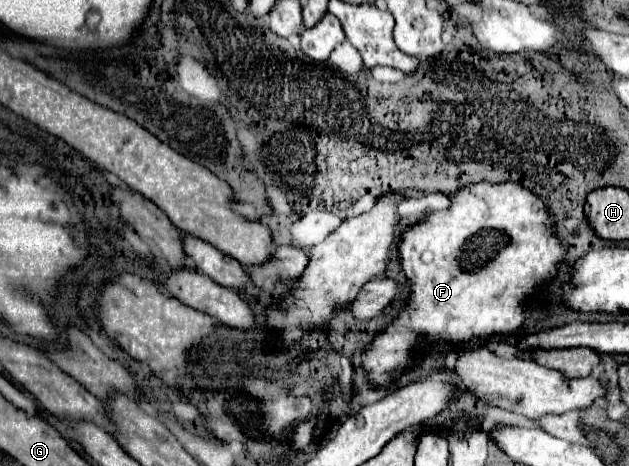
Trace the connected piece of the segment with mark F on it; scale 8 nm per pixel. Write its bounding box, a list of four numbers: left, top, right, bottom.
[362,183,564,387]

